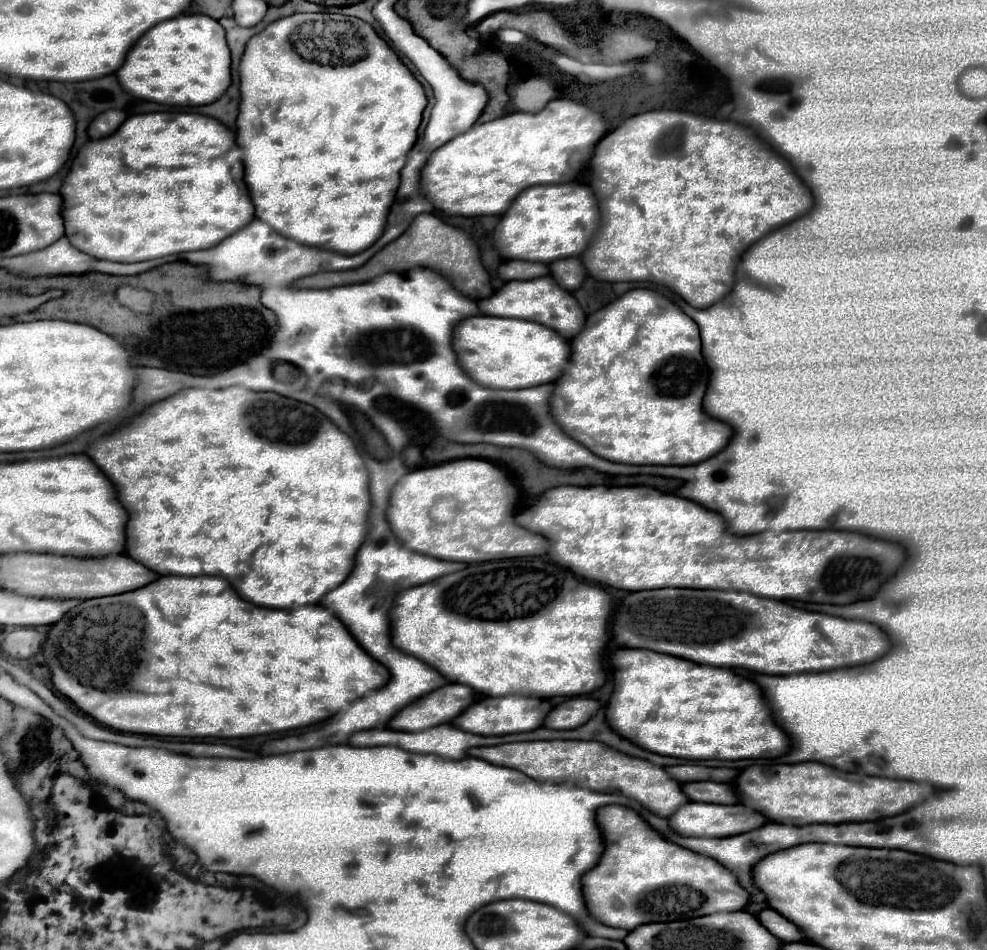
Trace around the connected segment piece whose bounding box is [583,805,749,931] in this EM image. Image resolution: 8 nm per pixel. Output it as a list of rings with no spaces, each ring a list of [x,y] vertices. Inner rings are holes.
[[[621,805],[599,807],[597,823],[603,835],[605,849],[601,853],[599,863],[591,871],[587,871],[587,875],[583,875],[583,897],[587,903],[589,915],[595,917],[599,923],[633,931],[635,927],[643,923],[655,923],[655,921],[665,923],[665,917],[667,921],[693,919],[693,917],[711,915],[719,911],[741,911],[747,905],[749,895],[743,887],[739,887],[731,871],[715,863],[715,859],[697,855],[675,843],[665,841],[635,811],[625,809]]]

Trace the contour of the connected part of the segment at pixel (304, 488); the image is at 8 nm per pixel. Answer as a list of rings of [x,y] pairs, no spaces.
[[[239,385],[227,389],[183,389],[147,407],[141,415],[121,427],[119,435],[117,431],[113,431],[91,443],[87,447],[87,455],[107,475],[107,479],[111,479],[117,497],[129,515],[125,549],[129,557],[133,557],[137,563],[143,563],[157,575],[221,575],[235,587],[235,591],[243,599],[259,607],[287,609],[317,603],[327,591],[335,589],[349,575],[355,553],[367,533],[367,515],[371,507],[367,489],[369,473],[351,437],[339,431],[339,427],[335,427],[315,407],[277,393],[257,393]]]

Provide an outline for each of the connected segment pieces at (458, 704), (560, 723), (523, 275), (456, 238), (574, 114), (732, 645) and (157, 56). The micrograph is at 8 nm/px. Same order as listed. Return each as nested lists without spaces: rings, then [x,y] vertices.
[[[447,683],[447,687],[439,687],[439,691],[423,695],[419,703],[403,707],[403,711],[399,711],[399,715],[395,715],[395,719],[391,719],[387,727],[399,731],[423,731],[427,727],[449,723],[473,701],[475,693],[471,687],[459,683]]]
[[[573,697],[563,703],[559,703],[551,715],[543,721],[543,727],[547,729],[575,729],[583,723],[587,723],[597,709],[601,709],[601,703],[587,697]]]
[[[503,261],[497,269],[497,275],[503,281],[511,279],[535,279],[549,275],[549,269],[543,263],[527,263],[527,261]]]
[[[433,213],[417,215],[413,219],[413,223],[409,225],[409,229],[399,239],[391,241],[381,251],[377,251],[363,267],[351,269],[351,271],[315,273],[311,277],[303,277],[303,279],[295,281],[293,287],[297,287],[297,289],[327,289],[327,287],[339,287],[339,285],[347,285],[347,283],[365,283],[365,281],[371,281],[371,279],[383,275],[383,271],[407,271],[407,269],[415,269],[415,267],[425,267],[425,269],[437,271],[439,275],[449,279],[451,285],[461,295],[465,295],[469,299],[473,299],[473,297],[485,299],[493,293],[491,283],[489,283],[489,273],[485,271],[485,267],[481,263],[479,249],[477,249],[475,241],[471,239],[471,235],[457,229],[457,227],[447,225],[443,219],[439,219]]]
[[[571,99],[549,101],[539,113],[509,113],[505,117],[493,119],[471,127],[467,133],[451,139],[443,147],[435,149],[421,169],[421,193],[431,201],[437,213],[447,217],[485,217],[503,215],[515,195],[531,185],[549,185],[575,181],[575,177],[585,169],[593,147],[605,135],[607,125],[597,111]]]
[[[662,588],[629,593],[615,611],[613,639],[621,647],[651,649],[699,665],[739,667],[767,675],[853,667],[871,663],[889,651],[889,641],[877,625],[811,613],[741,591],[713,589]]]
[[[183,13],[157,23],[131,47],[123,67],[115,73],[125,93],[141,101],[173,107],[197,107],[217,101],[231,83],[231,55],[225,31],[209,15]]]

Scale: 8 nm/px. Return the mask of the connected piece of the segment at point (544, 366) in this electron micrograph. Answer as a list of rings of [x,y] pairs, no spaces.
[[[475,315],[459,321],[453,329],[453,351],[461,369],[479,385],[489,389],[525,389],[553,383],[569,361],[569,341],[553,329],[523,321]]]

